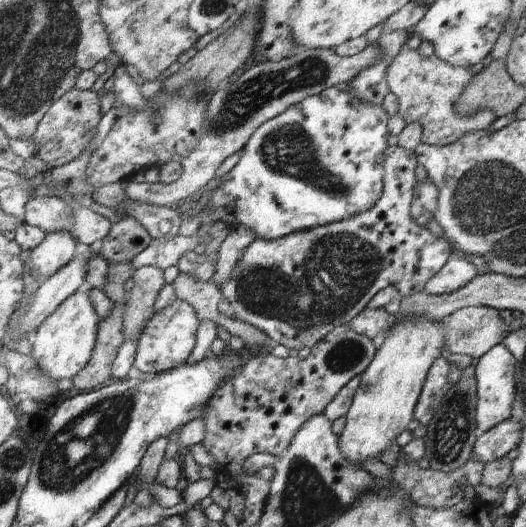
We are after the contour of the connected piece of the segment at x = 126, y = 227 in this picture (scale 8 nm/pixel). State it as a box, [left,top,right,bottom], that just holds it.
[97,216,155,262]

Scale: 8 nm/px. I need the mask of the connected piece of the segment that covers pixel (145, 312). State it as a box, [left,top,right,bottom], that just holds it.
[123,266,165,342]

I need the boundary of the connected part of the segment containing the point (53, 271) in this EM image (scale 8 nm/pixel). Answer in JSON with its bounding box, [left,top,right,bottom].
[31,232,77,276]

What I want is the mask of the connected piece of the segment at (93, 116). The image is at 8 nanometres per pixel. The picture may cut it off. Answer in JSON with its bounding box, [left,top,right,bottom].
[33,88,103,170]

